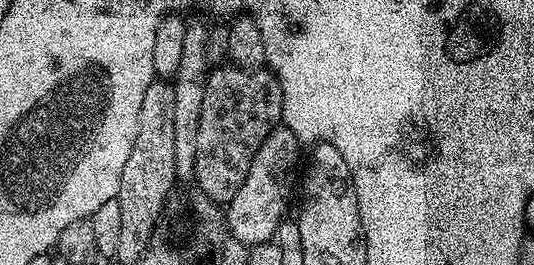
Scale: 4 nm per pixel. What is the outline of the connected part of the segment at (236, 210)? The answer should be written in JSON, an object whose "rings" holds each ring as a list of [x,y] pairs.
{"rings":[[[277,125],[262,141],[258,153],[254,153],[254,161],[250,161],[250,169],[246,179],[234,193],[234,197],[226,205],[226,222],[228,234],[233,239],[247,245],[269,242],[275,236],[278,225],[289,214],[288,198],[294,195],[294,179],[296,162],[300,159],[301,140],[296,138],[289,127]]]}

